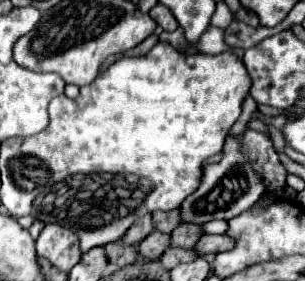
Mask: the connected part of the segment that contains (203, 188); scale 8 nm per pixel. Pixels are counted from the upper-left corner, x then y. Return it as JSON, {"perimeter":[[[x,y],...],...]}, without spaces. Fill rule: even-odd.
{"perimeter":[[[227,137],[223,147],[223,159],[219,163],[211,163],[205,167],[201,185],[195,193],[191,193],[179,207],[181,211],[181,223],[195,223],[203,225],[213,219],[233,219],[241,215],[245,209],[253,207],[257,199],[265,193],[263,183],[259,181],[257,173],[247,165],[247,159],[241,155],[241,145],[237,143],[237,137]]]}

